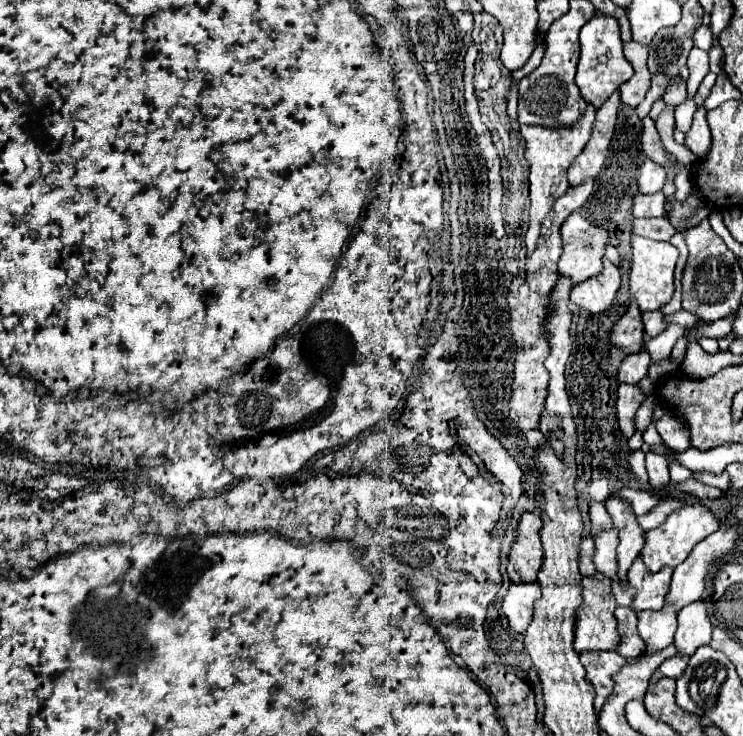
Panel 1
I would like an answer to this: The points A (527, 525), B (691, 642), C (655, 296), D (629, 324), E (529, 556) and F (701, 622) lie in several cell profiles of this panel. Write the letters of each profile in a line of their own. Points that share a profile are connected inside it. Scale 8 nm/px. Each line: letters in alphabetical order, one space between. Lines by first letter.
A E
B F
C
D

